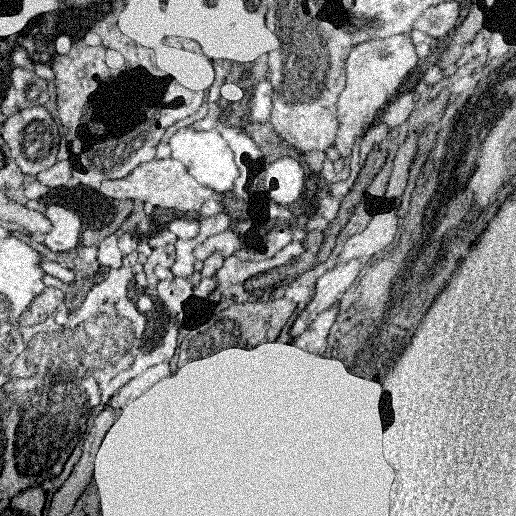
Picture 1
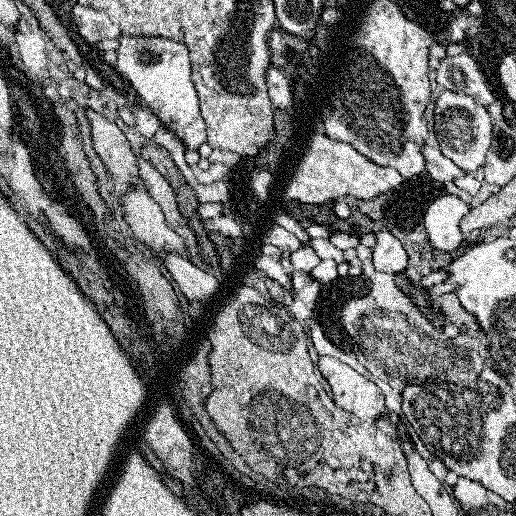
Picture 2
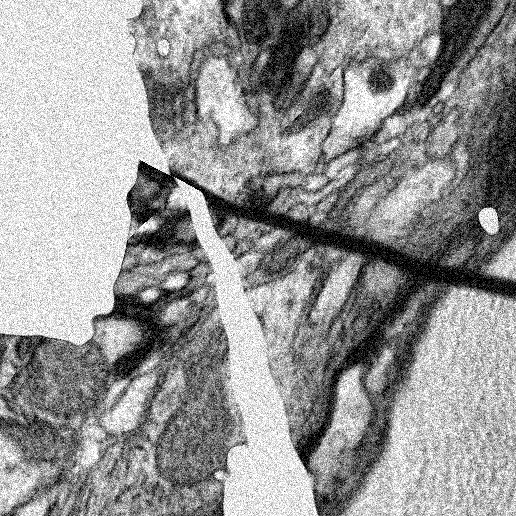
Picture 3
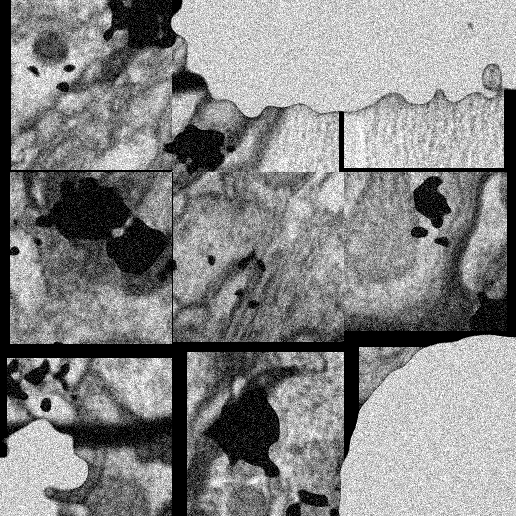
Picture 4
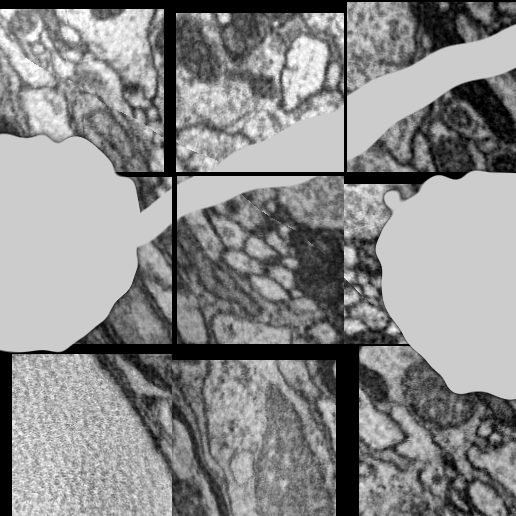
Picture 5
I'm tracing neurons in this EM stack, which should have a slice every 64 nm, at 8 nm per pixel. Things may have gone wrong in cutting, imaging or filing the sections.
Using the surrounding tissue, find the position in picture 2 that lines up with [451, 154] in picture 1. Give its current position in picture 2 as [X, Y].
[74, 157]

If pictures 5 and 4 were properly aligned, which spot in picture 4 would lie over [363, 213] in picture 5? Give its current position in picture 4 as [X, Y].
[156, 391]

